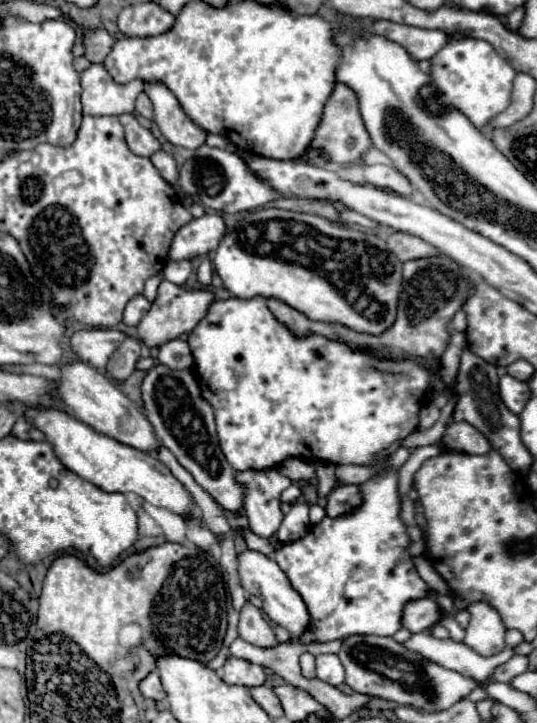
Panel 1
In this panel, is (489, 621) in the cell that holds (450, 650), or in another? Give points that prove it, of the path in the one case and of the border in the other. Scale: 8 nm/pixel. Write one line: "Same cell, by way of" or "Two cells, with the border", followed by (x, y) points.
Two cells, with the border (463, 642), (466, 646), (473, 649), (475, 653), (483, 657), (498, 655), (506, 649), (505, 637), (508, 630)

